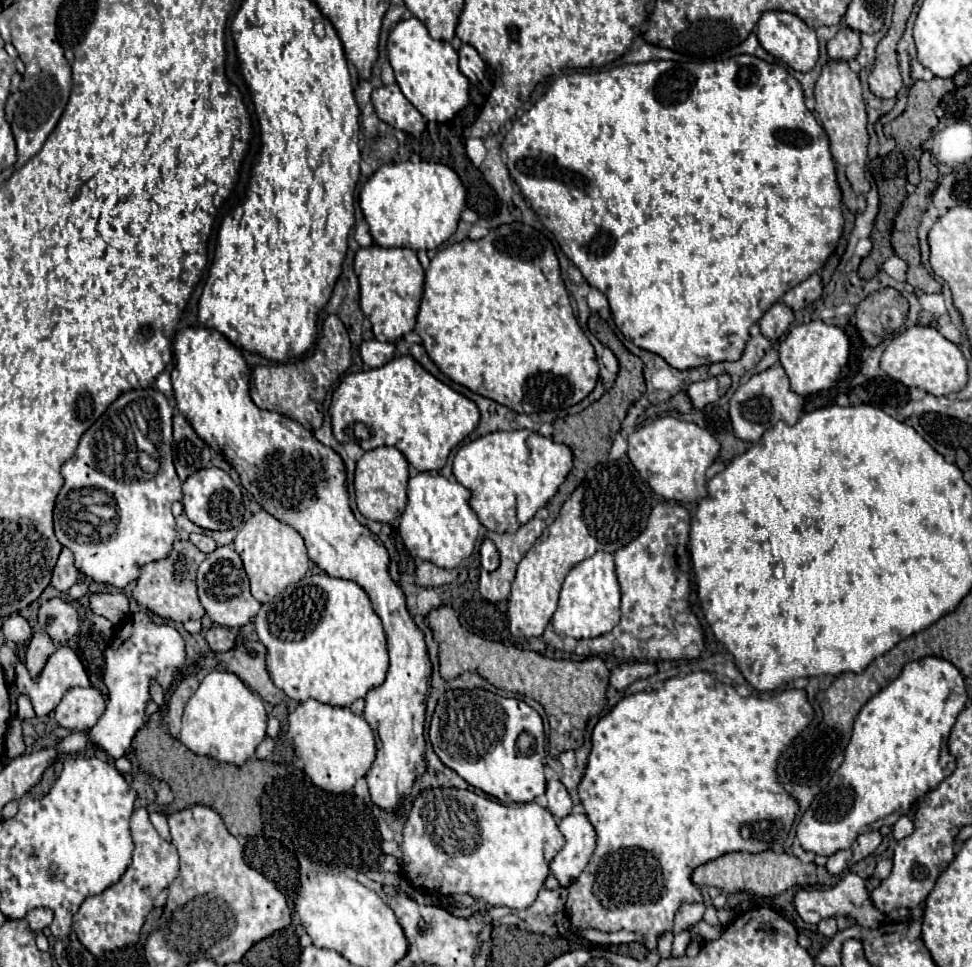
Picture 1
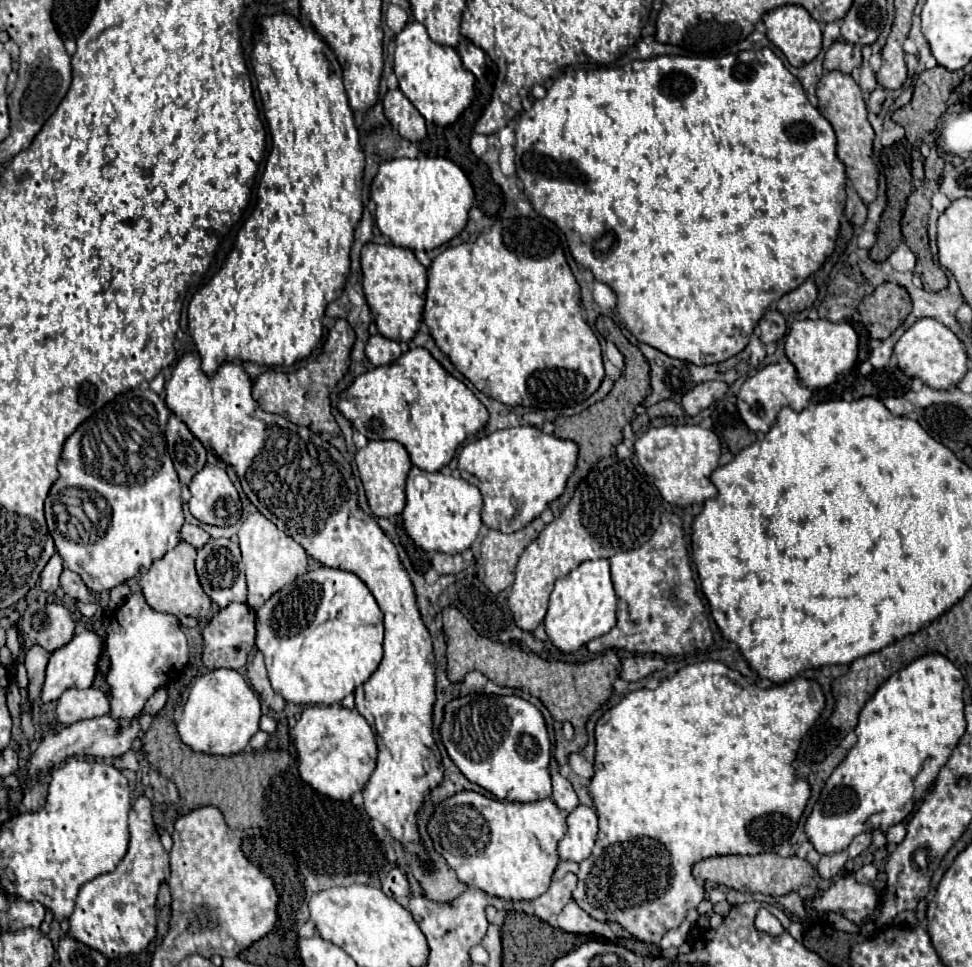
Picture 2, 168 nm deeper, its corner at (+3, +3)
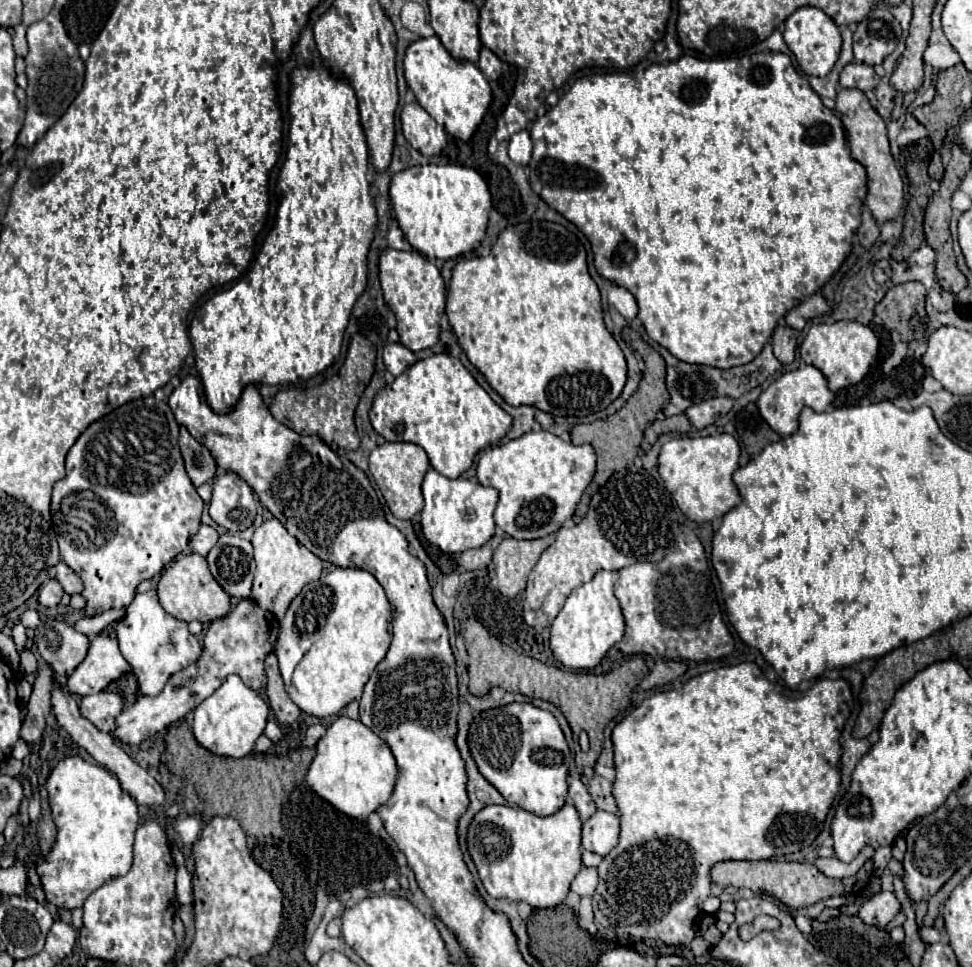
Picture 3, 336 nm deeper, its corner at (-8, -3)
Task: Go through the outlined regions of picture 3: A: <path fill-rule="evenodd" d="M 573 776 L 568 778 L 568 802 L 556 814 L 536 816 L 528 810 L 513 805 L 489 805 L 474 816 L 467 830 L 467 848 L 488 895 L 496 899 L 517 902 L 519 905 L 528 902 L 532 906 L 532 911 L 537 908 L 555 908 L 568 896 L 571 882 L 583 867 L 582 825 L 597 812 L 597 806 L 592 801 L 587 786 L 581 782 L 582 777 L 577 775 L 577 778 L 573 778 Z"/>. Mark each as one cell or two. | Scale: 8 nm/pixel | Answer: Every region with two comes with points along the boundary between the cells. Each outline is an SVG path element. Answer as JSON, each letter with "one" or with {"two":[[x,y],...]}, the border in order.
{"A":{"two":[[568,802],[575,807],[578,817],[583,822]]}}

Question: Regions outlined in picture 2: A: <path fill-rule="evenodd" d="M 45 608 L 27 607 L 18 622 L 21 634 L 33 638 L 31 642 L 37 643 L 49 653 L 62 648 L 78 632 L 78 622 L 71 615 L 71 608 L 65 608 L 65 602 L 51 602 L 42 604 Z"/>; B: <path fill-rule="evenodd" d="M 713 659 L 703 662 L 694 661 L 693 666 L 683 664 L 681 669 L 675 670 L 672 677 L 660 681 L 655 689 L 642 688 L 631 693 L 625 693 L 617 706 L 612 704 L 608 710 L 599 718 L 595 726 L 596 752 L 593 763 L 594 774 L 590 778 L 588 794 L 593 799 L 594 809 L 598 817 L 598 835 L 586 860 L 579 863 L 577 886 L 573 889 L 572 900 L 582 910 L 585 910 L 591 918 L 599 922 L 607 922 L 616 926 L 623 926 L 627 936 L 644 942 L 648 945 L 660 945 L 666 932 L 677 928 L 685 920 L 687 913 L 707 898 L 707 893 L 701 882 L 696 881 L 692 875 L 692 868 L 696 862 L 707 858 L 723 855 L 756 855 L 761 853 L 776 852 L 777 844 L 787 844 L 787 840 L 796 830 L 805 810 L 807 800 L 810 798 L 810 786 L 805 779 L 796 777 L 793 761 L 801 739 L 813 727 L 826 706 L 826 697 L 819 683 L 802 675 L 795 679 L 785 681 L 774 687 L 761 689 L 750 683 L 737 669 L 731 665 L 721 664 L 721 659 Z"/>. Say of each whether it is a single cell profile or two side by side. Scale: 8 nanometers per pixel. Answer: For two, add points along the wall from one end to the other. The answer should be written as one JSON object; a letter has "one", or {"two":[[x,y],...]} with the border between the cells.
{"A":"one","B":"one"}

